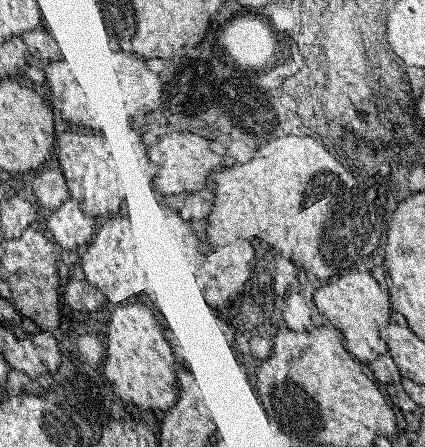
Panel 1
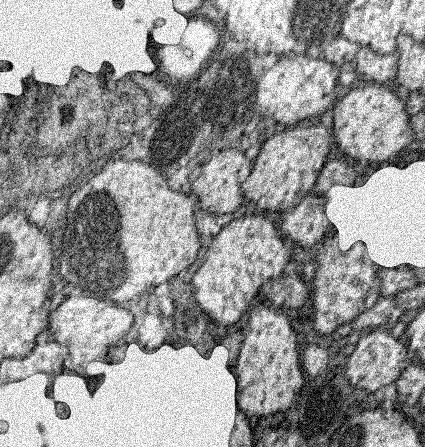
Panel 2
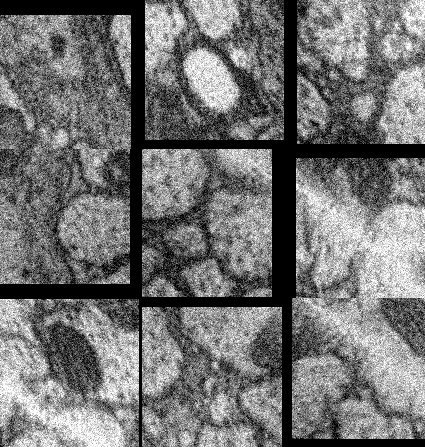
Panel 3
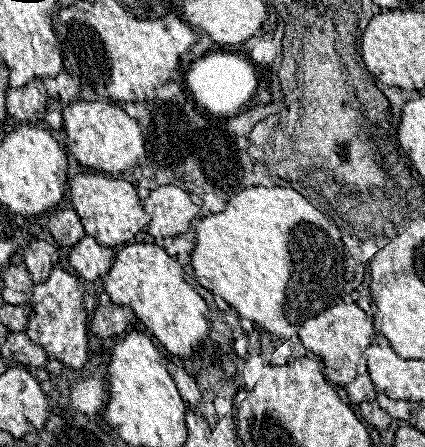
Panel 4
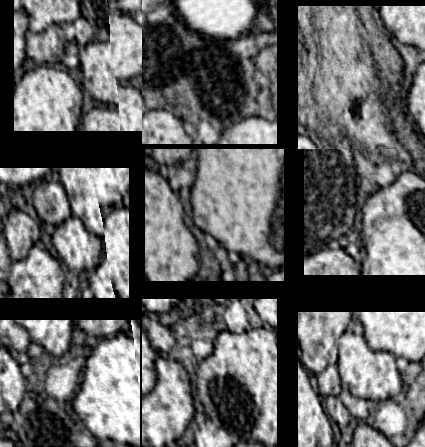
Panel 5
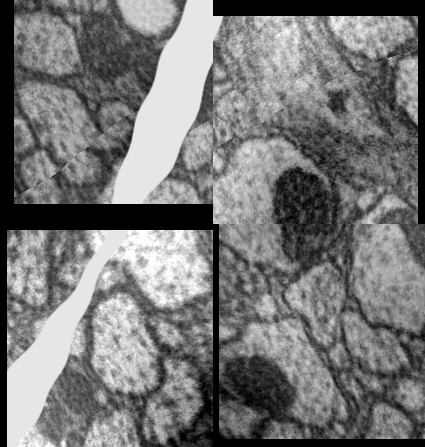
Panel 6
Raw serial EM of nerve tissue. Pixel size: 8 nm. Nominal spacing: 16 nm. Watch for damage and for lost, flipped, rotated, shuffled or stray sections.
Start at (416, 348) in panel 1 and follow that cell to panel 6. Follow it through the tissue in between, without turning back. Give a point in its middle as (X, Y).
(376, 351)

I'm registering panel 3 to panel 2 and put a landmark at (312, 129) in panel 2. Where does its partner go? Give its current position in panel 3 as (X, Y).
(231, 194)

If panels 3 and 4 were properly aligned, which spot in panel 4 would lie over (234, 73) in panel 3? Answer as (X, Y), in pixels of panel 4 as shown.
(254, 68)

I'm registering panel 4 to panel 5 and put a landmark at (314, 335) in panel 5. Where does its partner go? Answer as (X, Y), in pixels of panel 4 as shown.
(339, 350)

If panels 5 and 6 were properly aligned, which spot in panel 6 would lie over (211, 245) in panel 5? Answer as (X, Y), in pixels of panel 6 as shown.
(229, 256)

